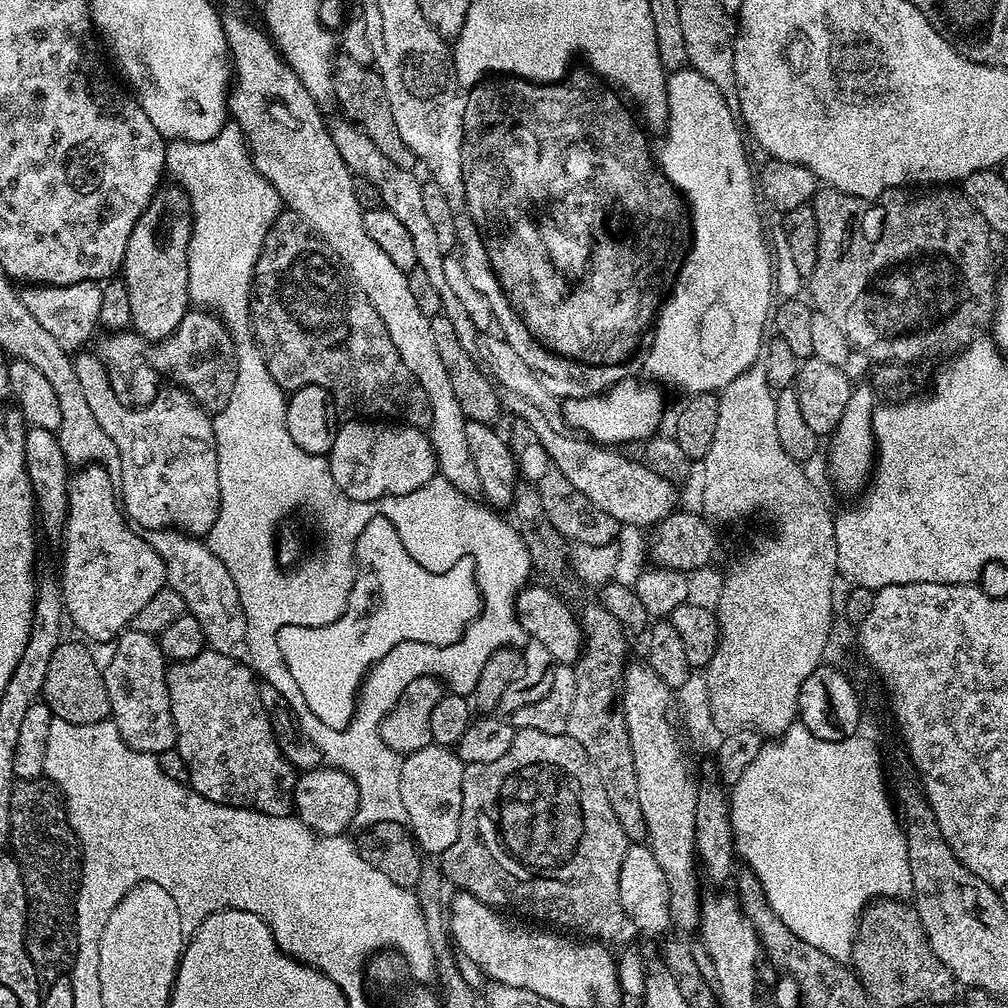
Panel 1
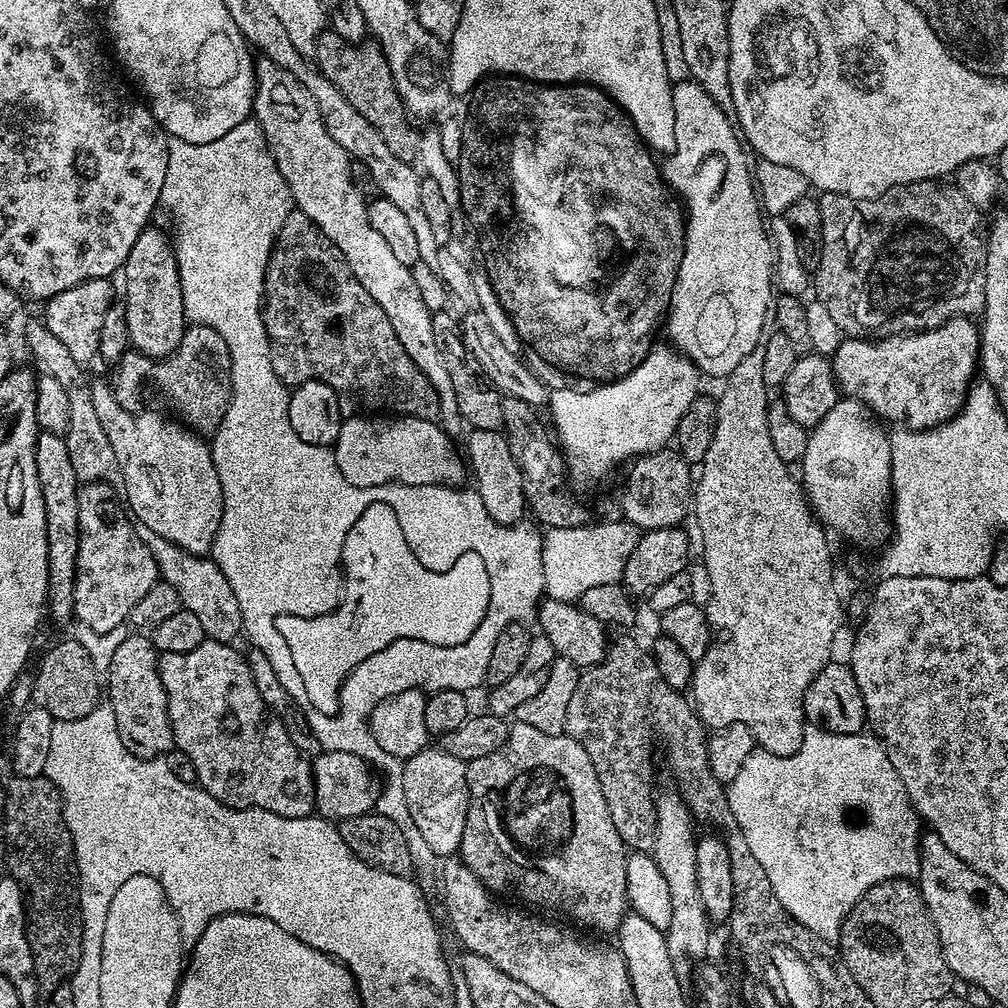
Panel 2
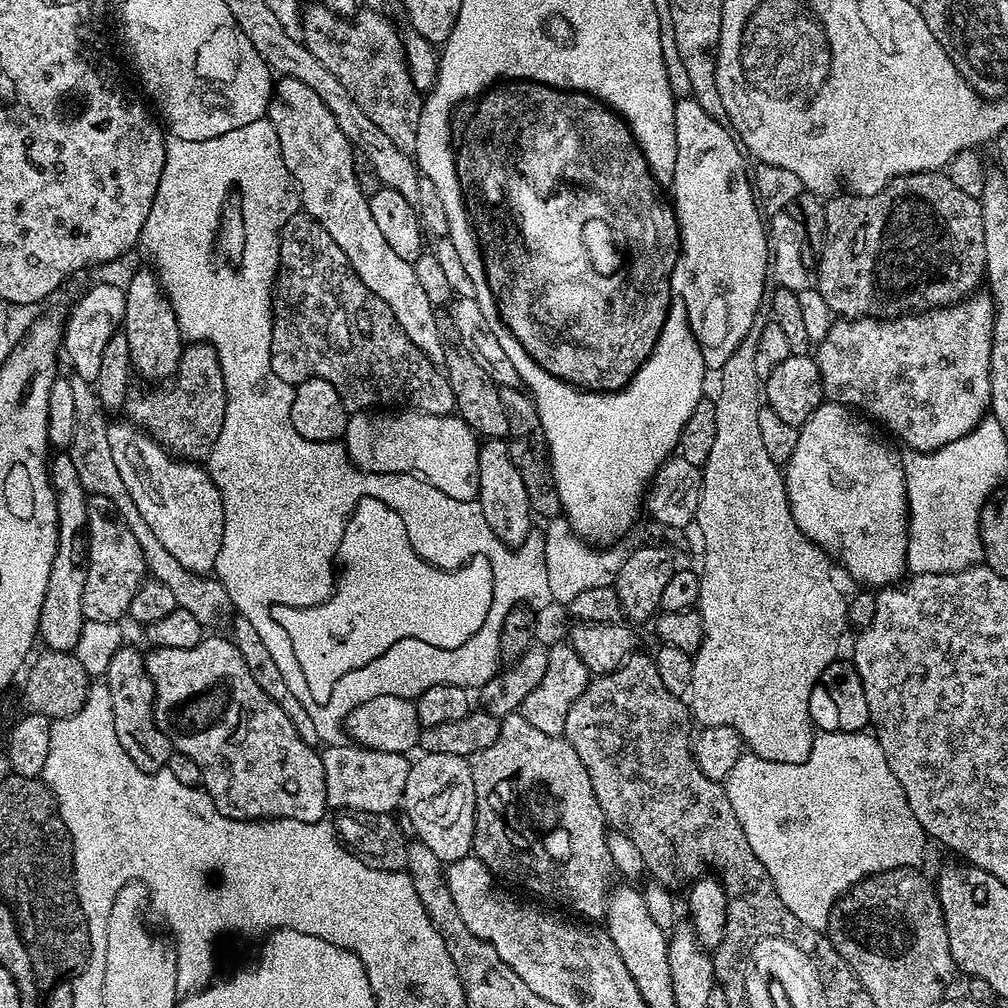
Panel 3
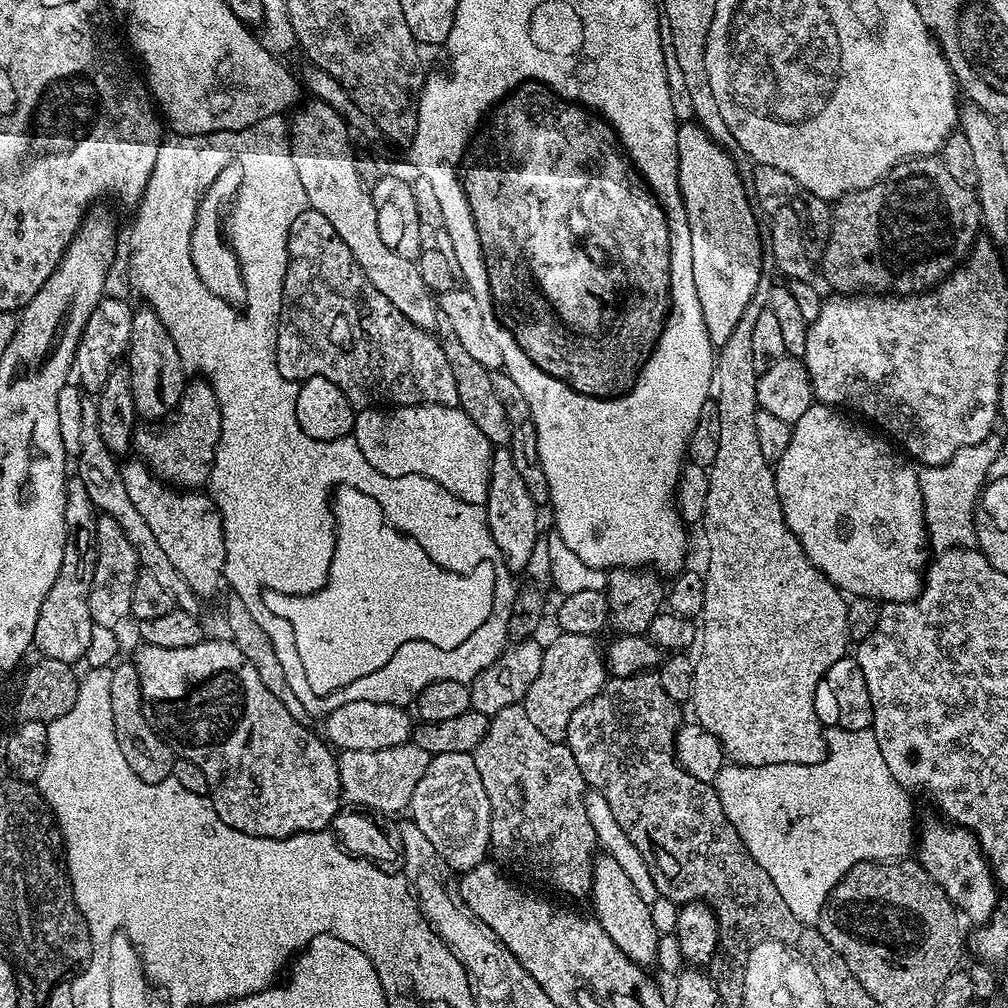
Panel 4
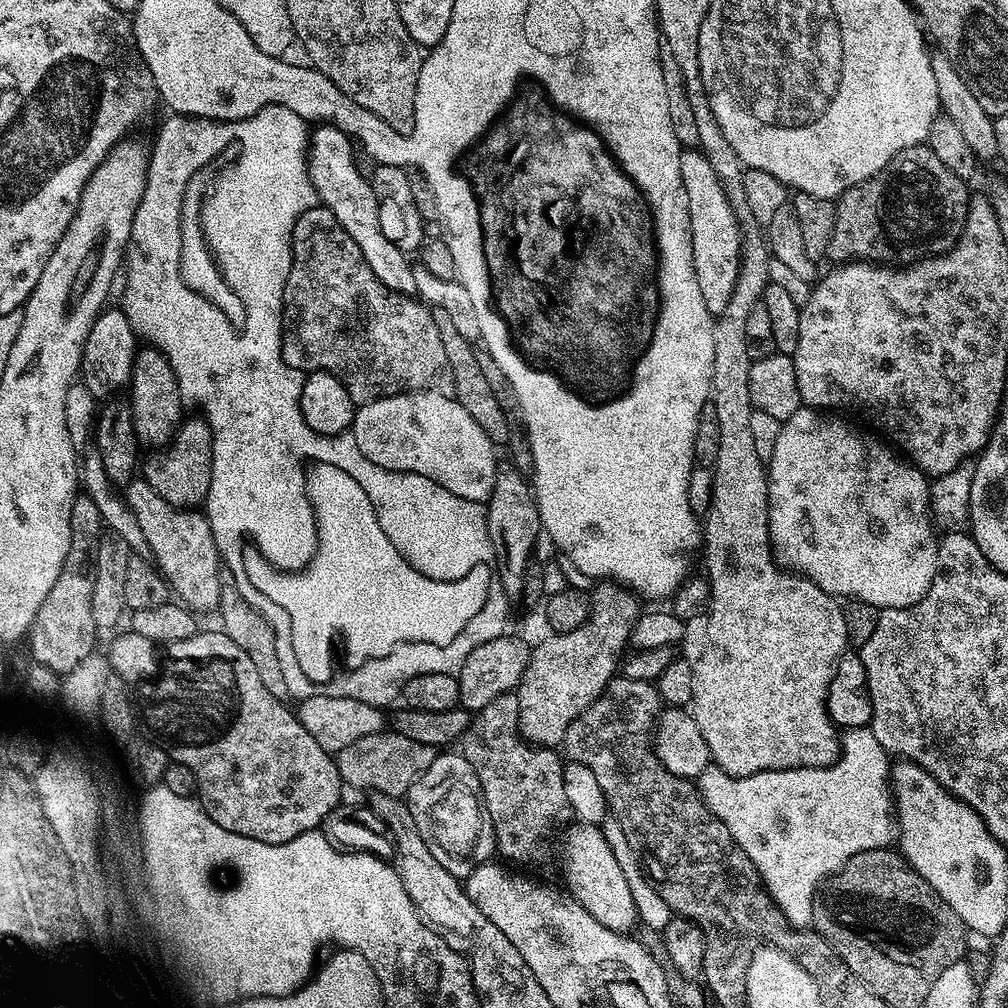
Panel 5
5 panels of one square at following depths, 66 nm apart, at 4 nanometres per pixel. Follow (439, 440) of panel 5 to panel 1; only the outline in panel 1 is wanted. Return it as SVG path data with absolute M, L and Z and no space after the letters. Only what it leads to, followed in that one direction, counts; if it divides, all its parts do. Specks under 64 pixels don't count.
M348 418L337 427L330 463L337 489L352 500L380 500L383 496L410 494L410 490L426 486L438 472L436 454L425 429L401 426L396 422L373 422L368 418Z

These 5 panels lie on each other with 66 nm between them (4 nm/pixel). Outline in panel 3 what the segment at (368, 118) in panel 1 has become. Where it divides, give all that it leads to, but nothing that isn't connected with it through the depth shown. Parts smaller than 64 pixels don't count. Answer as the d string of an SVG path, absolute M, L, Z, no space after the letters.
M315 2L309 8L307 5L300 17L302 42L310 54L350 90L350 98L362 106L366 118L370 118L398 150L412 154L418 142L422 96L408 73L401 33L396 33L395 26L384 15L380 10L360 10L354 18L345 18L321 2Z

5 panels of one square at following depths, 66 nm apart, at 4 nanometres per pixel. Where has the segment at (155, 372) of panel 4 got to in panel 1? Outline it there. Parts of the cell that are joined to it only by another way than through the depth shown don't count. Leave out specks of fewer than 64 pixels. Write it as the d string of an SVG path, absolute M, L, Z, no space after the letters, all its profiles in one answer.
M162 186L156 197L146 206L146 210L134 222L134 230L130 230L130 242L126 242L126 254L122 265L122 279L130 290L130 314L132 328L145 340L159 342L165 340L176 331L182 318L190 311L188 298L188 247L192 233L192 207L190 198L179 186Z

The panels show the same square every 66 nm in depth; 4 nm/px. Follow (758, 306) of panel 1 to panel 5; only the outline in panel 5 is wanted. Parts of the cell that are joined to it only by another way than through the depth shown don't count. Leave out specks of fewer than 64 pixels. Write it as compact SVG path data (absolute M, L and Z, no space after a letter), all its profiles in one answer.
M684 150L680 153L682 162L682 183L686 186L686 198L690 202L690 230L694 238L694 270L698 274L698 286L702 289L702 298L713 314L723 314L734 286L740 280L740 253L742 251L742 233L740 219L734 214L730 198L710 162L710 158L700 150Z

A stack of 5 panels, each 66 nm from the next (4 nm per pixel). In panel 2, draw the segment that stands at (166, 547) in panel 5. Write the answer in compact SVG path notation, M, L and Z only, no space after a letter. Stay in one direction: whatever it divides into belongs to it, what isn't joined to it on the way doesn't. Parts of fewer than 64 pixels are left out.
M93 379L91 386L94 410L118 457L124 479L122 496L126 504L128 499L131 515L144 523L148 532L162 534L191 556L208 556L224 513L222 482L218 482L209 441L171 415L122 410L107 383Z

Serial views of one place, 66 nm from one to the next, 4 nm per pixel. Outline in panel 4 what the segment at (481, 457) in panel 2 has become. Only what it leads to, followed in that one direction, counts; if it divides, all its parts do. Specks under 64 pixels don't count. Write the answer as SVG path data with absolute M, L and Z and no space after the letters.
M496 446L492 449L486 511L490 534L509 572L519 574L531 562L532 555L536 552L536 531L540 528L540 520L536 517L538 505L534 498L530 498L530 490L526 490L526 482L522 482L518 469L514 466L511 447Z

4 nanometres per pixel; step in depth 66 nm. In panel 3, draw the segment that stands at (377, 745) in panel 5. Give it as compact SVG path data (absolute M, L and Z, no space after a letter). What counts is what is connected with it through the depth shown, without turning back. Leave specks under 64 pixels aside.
M352 742L329 744L320 752L326 774L326 798L332 810L395 813L406 790L410 760L402 752L361 748Z

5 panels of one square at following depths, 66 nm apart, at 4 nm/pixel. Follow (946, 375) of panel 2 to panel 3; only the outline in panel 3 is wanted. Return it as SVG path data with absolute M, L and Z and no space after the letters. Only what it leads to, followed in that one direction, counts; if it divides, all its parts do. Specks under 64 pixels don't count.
M977 290L972 295L964 297L963 300L948 304L944 308L929 308L906 316L894 316L891 318L861 316L859 318L837 319L830 326L826 338L822 338L814 348L814 359L818 370L822 374L825 397L833 404L844 404L857 413L871 418L877 425L885 424L902 443L909 444L907 447L913 452L933 452L938 450L942 446L954 442L954 438L962 438L966 434L970 434L970 430L974 430L978 426L978 422L985 419L985 416L989 413L989 404L991 402L990 350L994 320L995 306L992 304L992 297L984 290Z

